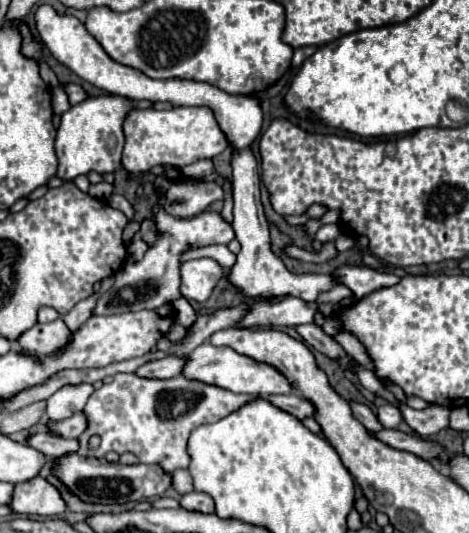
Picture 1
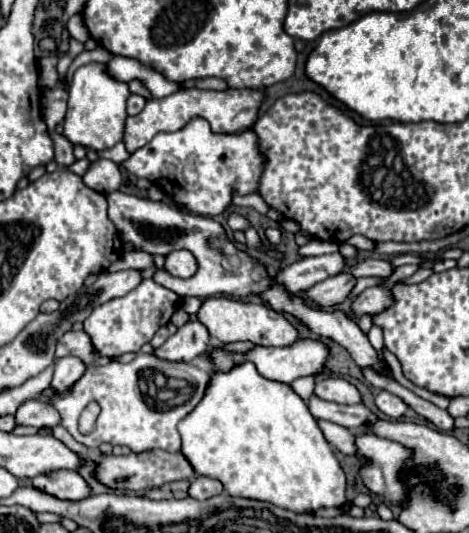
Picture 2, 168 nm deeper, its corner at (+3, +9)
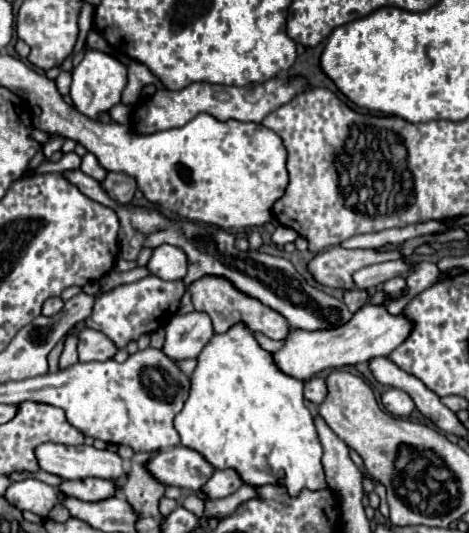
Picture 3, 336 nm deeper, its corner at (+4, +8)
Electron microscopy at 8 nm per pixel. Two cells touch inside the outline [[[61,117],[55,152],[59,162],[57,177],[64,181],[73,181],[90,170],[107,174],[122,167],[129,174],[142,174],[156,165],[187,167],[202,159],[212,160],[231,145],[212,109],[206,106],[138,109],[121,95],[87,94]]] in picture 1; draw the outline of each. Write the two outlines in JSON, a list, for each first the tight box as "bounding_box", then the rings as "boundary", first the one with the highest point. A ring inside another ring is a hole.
[{"bounding_box":[55,94,134,181],"boundary":[[[87,94],[86,99],[63,113],[55,140],[56,158],[59,162],[57,177],[73,181],[76,176],[88,174],[90,170],[101,174],[117,170],[121,166],[125,147],[123,122],[134,107],[132,100],[121,95]]]},{"bounding_box":[120,106,231,174],"boundary":[[[135,106],[127,113],[123,132],[125,147],[120,167],[129,174],[145,173],[156,165],[169,164],[181,168],[202,159],[212,160],[231,145],[212,109],[206,106],[174,106],[166,110],[138,109]]]}]

